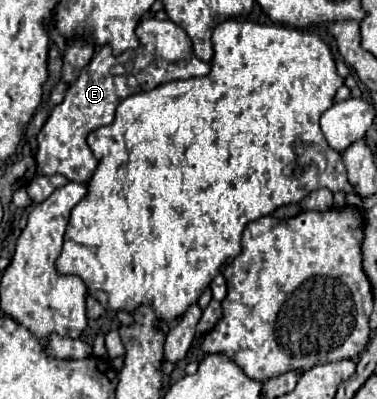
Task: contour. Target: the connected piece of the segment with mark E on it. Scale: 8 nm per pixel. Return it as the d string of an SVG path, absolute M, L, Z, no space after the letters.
M145 20L137 26L137 36L141 42L139 48L127 50L121 56L113 56L109 46L97 48L91 62L81 70L77 82L69 86L63 102L53 108L49 120L37 136L39 150L35 154L35 160L37 172L41 176L61 174L71 182L87 184L97 168L97 160L87 146L87 134L99 126L111 124L115 118L115 108L121 100L131 94L153 90L159 84L171 80L205 76L211 70L207 62L201 62L193 54L189 36L171 20Z

